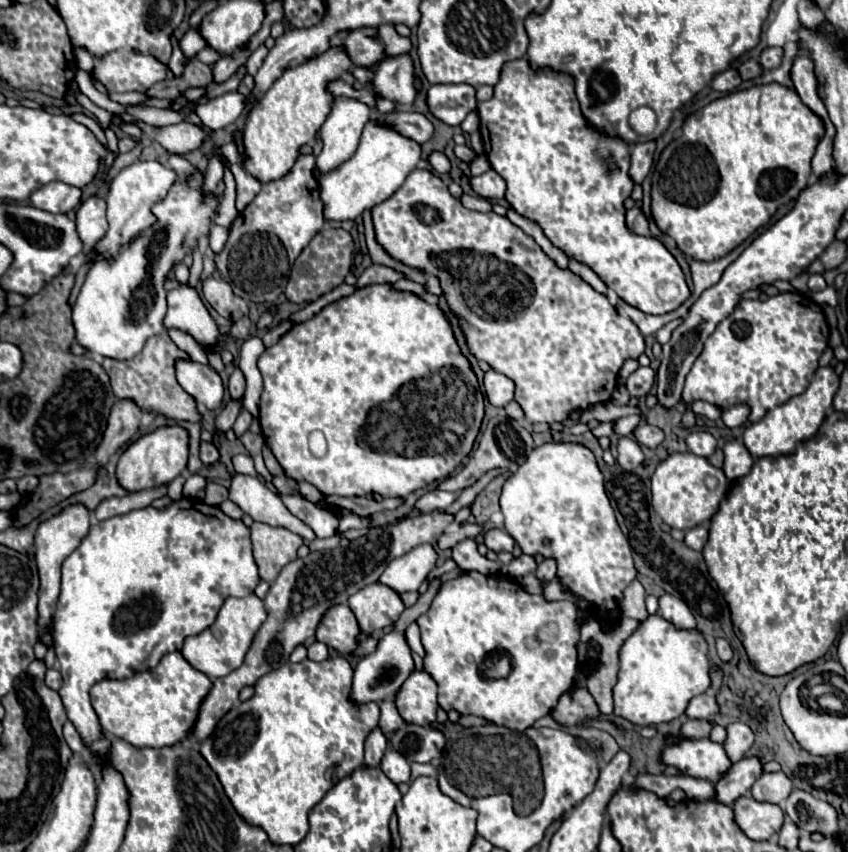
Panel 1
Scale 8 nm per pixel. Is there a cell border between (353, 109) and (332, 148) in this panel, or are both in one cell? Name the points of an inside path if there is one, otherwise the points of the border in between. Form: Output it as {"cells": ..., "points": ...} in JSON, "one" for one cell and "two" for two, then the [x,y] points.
{"cells":"one","points":[[334,131]]}

